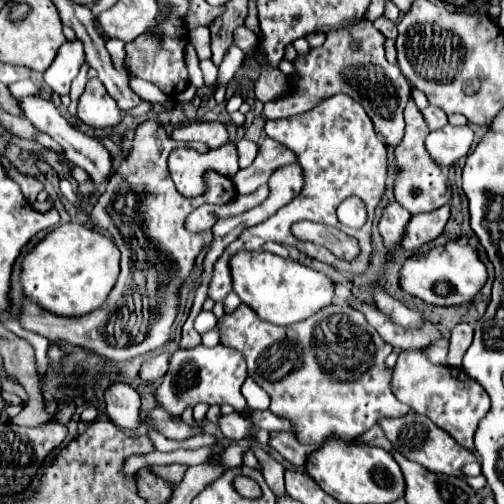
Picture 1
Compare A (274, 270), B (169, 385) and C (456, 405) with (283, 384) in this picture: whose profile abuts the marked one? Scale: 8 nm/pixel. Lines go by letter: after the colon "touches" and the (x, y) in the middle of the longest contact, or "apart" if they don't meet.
A: touches (276, 323)
B: touches (241, 353)
C: touches (395, 394)

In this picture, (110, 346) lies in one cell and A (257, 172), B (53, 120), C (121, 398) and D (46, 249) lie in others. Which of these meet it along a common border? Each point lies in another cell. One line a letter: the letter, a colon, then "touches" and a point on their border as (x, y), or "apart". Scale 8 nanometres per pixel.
A: touches (234, 186)
B: touches (111, 175)
C: apart
D: touches (108, 293)

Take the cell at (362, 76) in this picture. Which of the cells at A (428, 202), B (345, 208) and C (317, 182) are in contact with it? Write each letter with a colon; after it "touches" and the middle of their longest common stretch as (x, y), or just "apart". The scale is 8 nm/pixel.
A: touches (404, 123)
B: apart
C: touches (334, 95)

